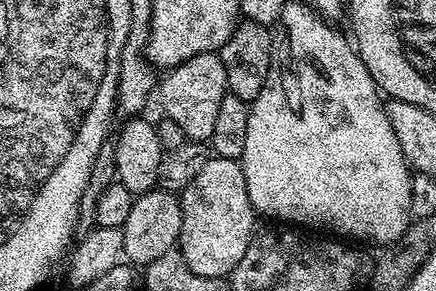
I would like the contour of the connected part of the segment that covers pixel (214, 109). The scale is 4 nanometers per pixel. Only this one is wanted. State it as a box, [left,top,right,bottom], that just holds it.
[159,53,229,142]

